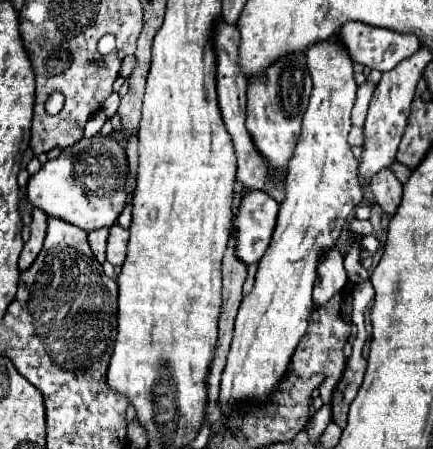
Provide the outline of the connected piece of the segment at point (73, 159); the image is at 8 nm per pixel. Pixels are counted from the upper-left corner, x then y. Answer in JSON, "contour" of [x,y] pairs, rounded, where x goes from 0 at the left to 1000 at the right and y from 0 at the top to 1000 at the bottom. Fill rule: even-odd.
{"contour":[[[219,301],[155,327],[132,354],[109,359],[81,390],[72,390],[62,403],[62,443],[113,483],[132,483],[206,519],[261,501],[307,421],[293,390],[289,332],[252,305]]]}

